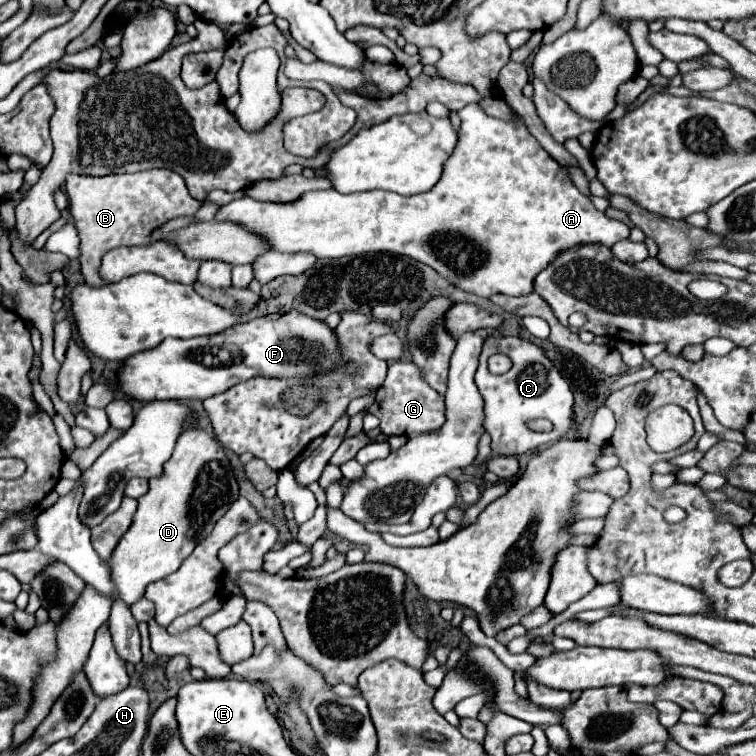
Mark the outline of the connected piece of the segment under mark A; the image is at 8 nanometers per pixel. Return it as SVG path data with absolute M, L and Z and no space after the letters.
M467 104L459 110L459 118L459 144L451 160L447 160L443 180L439 180L431 192L409 198L389 190L359 194L339 194L337 190L307 192L307 196L295 200L295 204L267 204L245 196L221 206L215 220L241 222L251 228L251 232L265 236L271 248L279 252L303 250L315 252L319 258L359 256L365 252L405 254L431 266L453 286L483 298L493 294L531 294L535 276L551 266L563 250L581 244L603 244L611 248L615 242L629 238L629 226L599 212L591 200L577 190L569 174L537 144L537 138L519 116L515 116L515 120L501 120L485 114L479 104Z

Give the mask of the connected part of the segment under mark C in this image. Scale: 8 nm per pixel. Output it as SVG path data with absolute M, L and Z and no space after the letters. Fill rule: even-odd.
M487 338L479 356L479 368L475 374L477 388L485 400L485 430L491 436L491 450L497 456L515 456L535 450L543 444L557 442L565 436L573 422L573 392L569 384L559 376L557 368L543 356L543 352L523 338ZM493 352L503 352L513 358L513 368L501 376L493 376L487 370L487 358ZM531 418L549 418L553 432L539 434L527 428Z

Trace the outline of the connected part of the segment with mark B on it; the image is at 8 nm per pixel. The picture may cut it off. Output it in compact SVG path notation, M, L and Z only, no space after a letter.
M153 168L135 174L111 174L103 178L93 176L67 176L65 190L71 202L71 216L81 238L81 274L91 286L109 284L99 276L101 258L119 246L149 244L149 234L177 216L193 216L199 202L193 200L183 184L183 178L165 168Z

